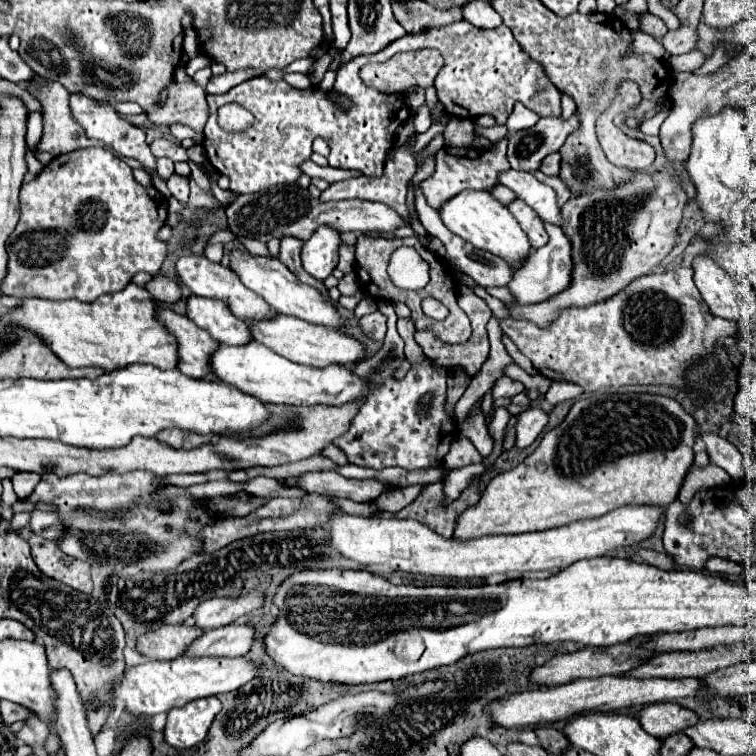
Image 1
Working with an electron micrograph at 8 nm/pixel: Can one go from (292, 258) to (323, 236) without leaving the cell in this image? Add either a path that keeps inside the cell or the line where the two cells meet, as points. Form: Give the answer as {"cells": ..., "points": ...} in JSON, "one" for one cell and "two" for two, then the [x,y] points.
{"cells":"two","points":[[304,241],[303,247],[301,248],[301,260],[303,263],[303,268],[309,274],[311,274],[311,276],[313,276],[314,279],[323,281]]}

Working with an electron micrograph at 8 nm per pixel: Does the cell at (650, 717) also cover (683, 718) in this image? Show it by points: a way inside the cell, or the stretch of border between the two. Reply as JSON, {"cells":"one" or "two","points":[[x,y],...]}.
{"cells":"one","points":[[669,717]]}

